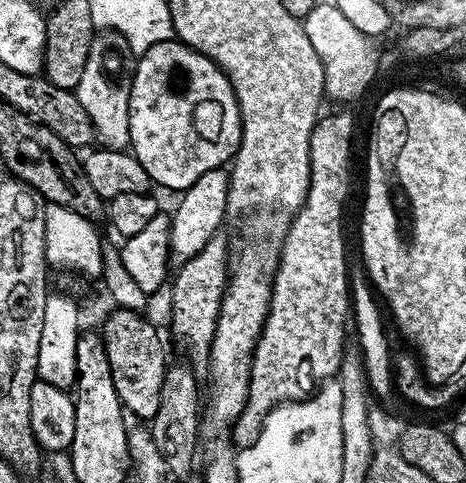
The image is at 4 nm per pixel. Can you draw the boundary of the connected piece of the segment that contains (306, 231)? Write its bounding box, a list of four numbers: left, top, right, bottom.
[233,112,355,449]

